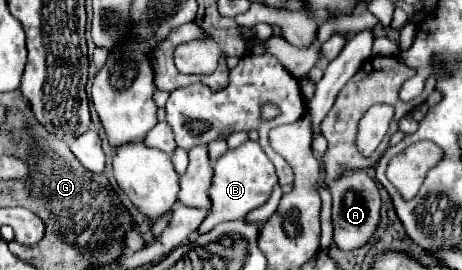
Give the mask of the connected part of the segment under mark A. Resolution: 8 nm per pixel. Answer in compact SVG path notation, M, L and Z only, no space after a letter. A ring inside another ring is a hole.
M375 55L369 57L359 71L349 79L349 83L345 83L345 87L339 91L331 111L327 113L327 117L321 123L321 133L323 137L329 141L329 149L325 153L325 183L333 195L333 225L335 225L335 245L343 251L353 251L359 249L363 245L369 243L369 239L373 237L373 233L379 227L379 211L381 211L381 197L379 197L379 189L375 185L375 181L363 173L359 175L359 169L367 169L371 165L375 165L379 161L379 157L383 155L383 151L389 147L389 137L397 131L397 121L405 115L409 115L415 107L423 105L427 101L427 97L433 93L435 89L435 81L437 77L443 73L441 67L437 67L437 73L429 79L425 79L425 89L423 93L409 101L403 103L399 99L399 87L403 85L405 79L415 75L415 69L407 67L405 63L401 63L397 57L383 57L383 55ZM377 103L387 103L395 107L395 117L391 123L391 131L387 133L387 137L383 139L383 145L377 147L377 151L371 157L363 157L355 145L355 137L357 137L357 123L359 119L367 113L367 109L371 105Z

